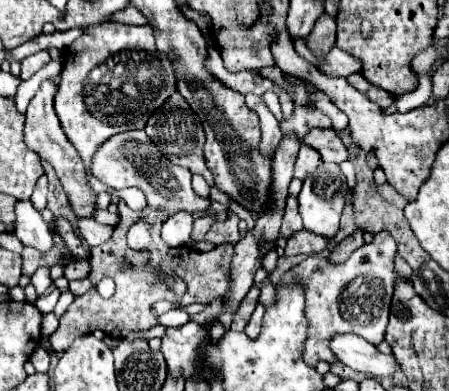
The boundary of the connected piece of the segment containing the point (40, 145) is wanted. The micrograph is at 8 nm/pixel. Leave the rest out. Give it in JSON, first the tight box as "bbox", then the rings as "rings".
{"bbox":[24,80,96,218],"rings":[[[44,80],[40,84],[40,90],[34,94],[34,98],[28,104],[24,138],[26,138],[28,148],[32,148],[40,158],[44,158],[52,164],[52,168],[56,170],[56,174],[58,174],[58,178],[60,178],[60,182],[62,182],[62,186],[68,194],[68,200],[72,204],[74,212],[82,218],[92,218],[94,212],[96,212],[96,208],[94,208],[96,196],[86,186],[86,174],[84,174],[84,164],[82,164],[80,156],[76,154],[74,146],[68,142],[68,138],[64,136],[64,132],[60,128],[58,116],[54,112],[54,94],[56,94],[56,84],[52,80]]]}

